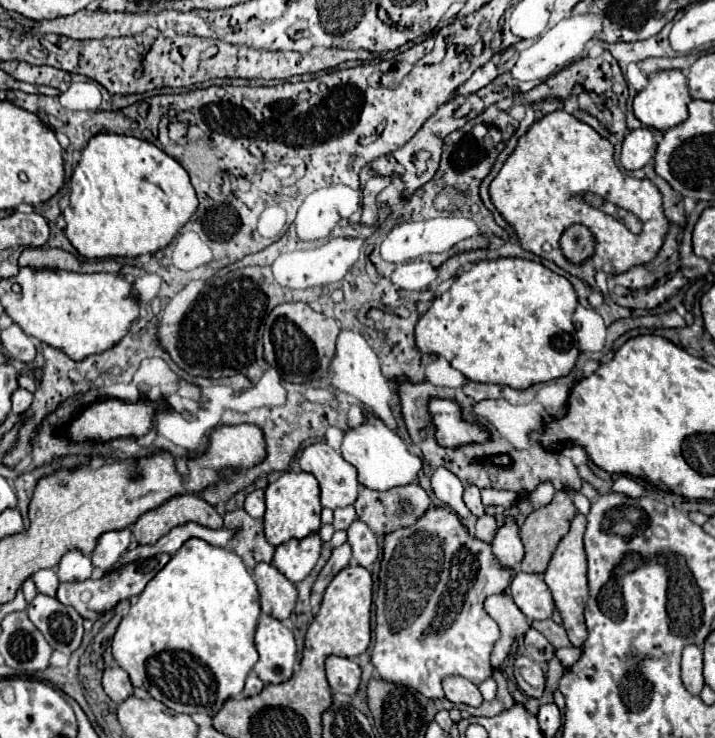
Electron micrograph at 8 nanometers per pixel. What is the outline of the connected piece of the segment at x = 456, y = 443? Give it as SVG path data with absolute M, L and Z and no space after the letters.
M433 398L433 400L429 400L429 416L431 416L431 422L435 426L437 444L443 446L443 448L461 448L465 444L483 444L483 442L491 440L491 432L485 426L469 422L469 420L463 418L461 406L453 398Z

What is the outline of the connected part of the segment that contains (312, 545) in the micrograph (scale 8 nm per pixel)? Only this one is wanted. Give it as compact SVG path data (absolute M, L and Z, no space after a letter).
M311 534L303 540L289 540L279 544L273 554L273 566L293 584L305 580L313 566L319 560L321 538L319 534Z

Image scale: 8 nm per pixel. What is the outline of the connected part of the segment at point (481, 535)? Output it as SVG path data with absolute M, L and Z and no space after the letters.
M481 516L475 524L475 536L483 542L491 542L491 516Z

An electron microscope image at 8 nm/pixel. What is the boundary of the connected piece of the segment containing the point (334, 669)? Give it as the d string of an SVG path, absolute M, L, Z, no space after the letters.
M329 656L325 662L327 670L327 682L333 690L341 694L355 694L361 682L361 668L355 660L341 658L341 656Z

